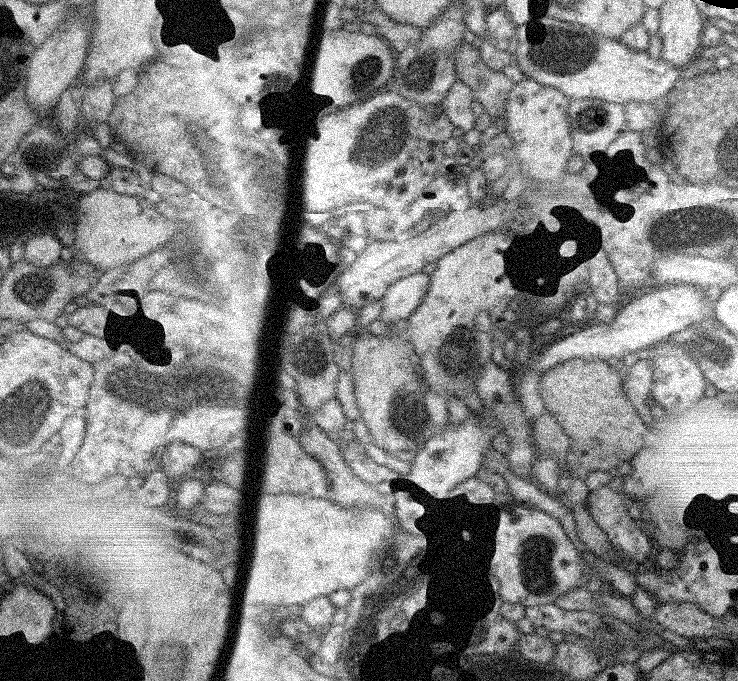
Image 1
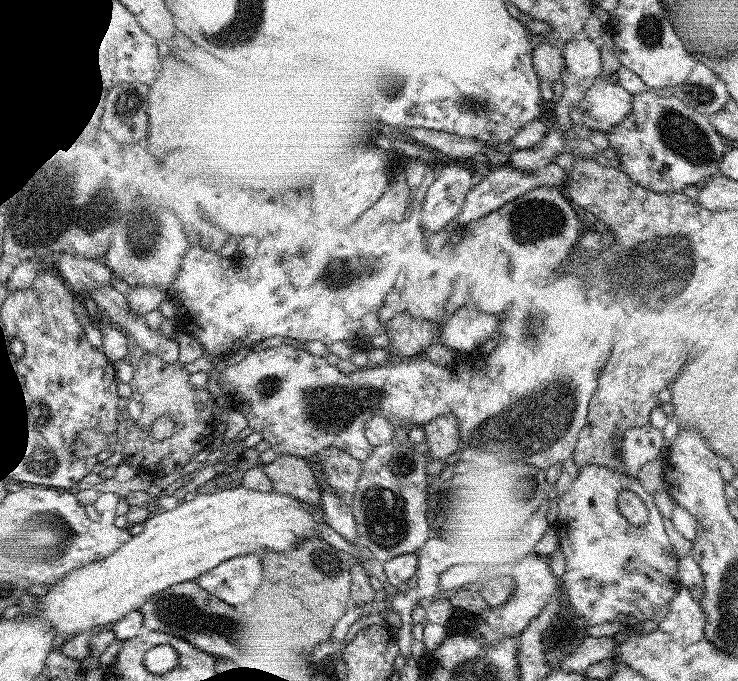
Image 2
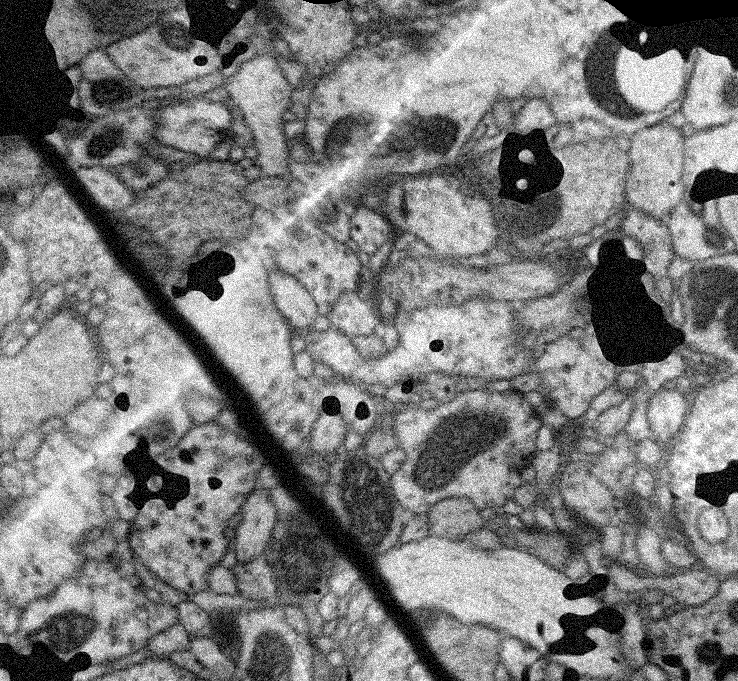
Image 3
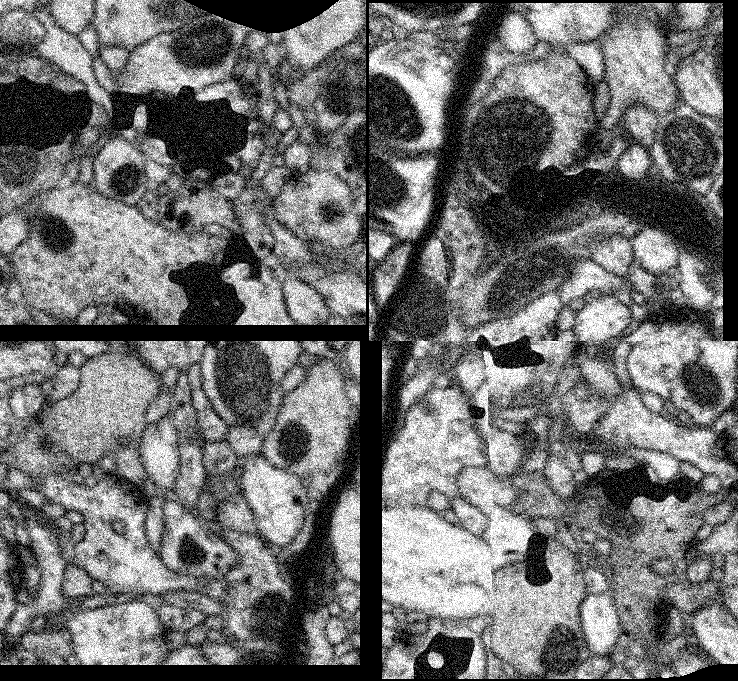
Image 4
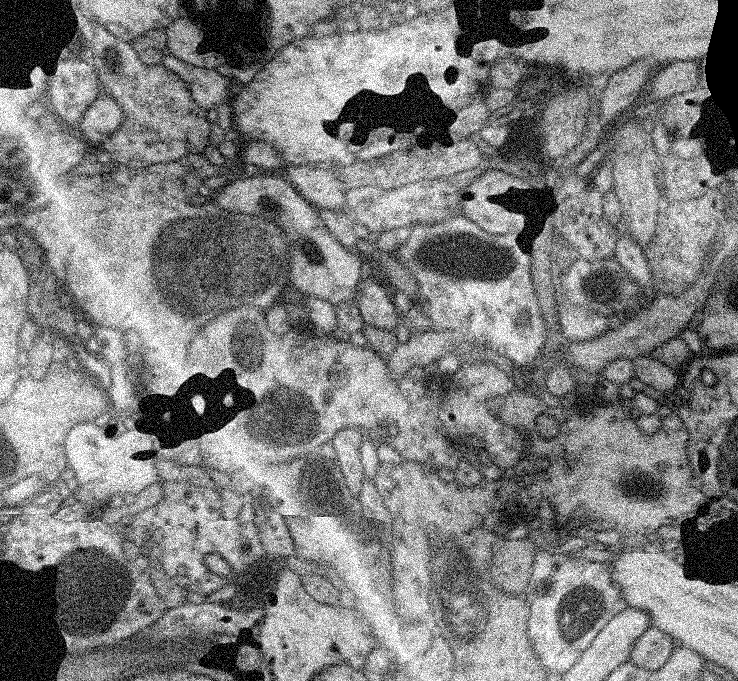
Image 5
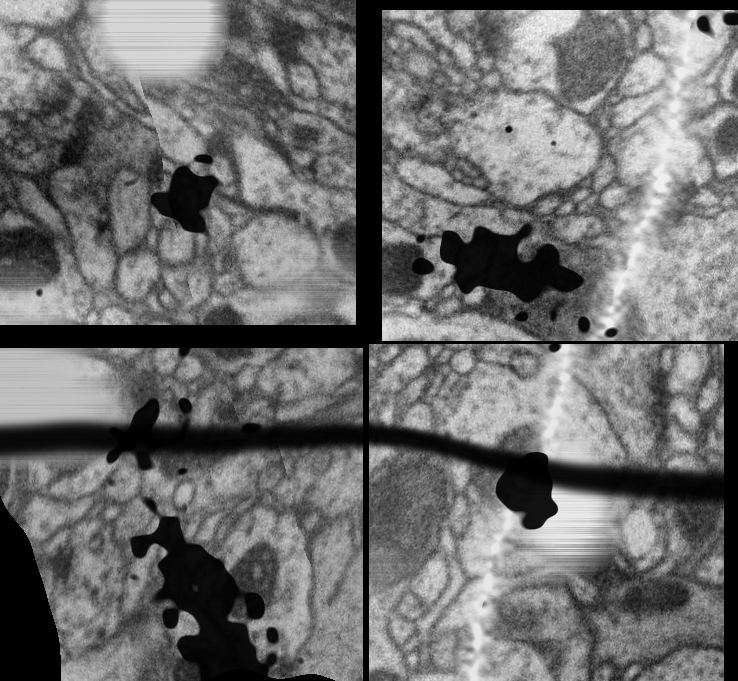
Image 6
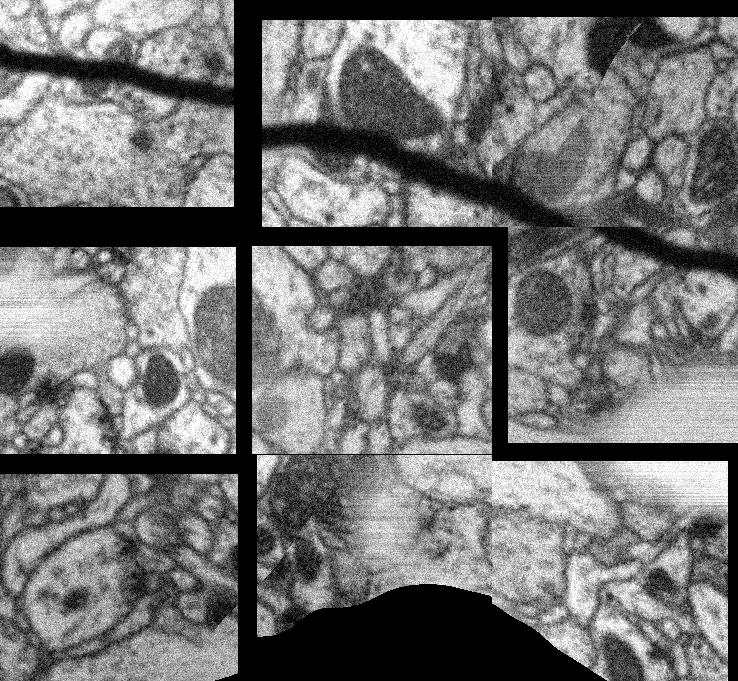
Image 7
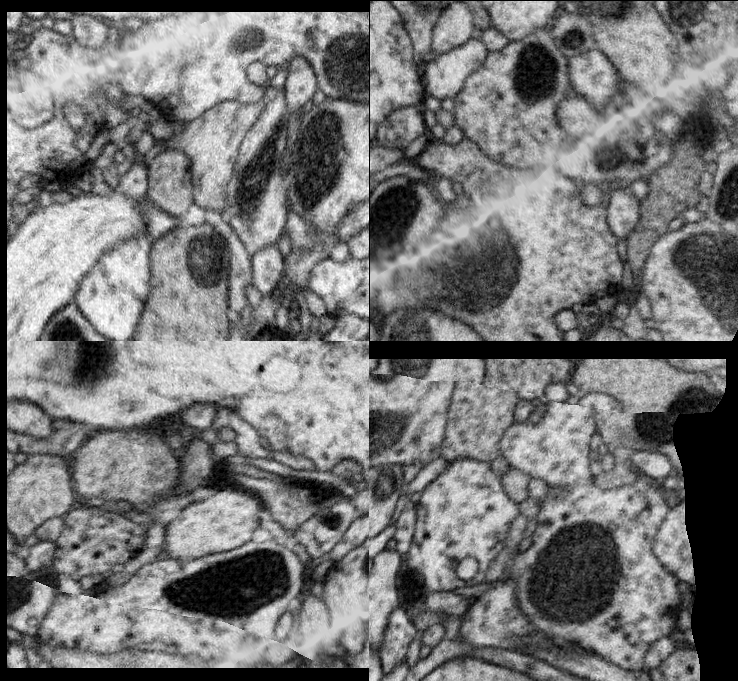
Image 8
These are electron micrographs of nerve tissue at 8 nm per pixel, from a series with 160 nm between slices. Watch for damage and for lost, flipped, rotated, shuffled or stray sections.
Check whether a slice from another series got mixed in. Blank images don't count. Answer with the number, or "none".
none

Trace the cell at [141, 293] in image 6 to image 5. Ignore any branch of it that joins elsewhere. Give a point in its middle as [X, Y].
[630, 255]

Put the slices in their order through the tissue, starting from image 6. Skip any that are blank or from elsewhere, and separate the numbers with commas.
6, 5, 8, 2, 3, 7, 4, 1

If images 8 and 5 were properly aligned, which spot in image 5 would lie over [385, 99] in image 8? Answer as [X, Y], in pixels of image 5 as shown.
[298, 126]

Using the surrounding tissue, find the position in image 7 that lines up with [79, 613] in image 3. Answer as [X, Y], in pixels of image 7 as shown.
[73, 584]

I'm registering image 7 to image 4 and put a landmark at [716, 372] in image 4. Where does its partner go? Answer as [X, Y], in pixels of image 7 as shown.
[729, 314]

